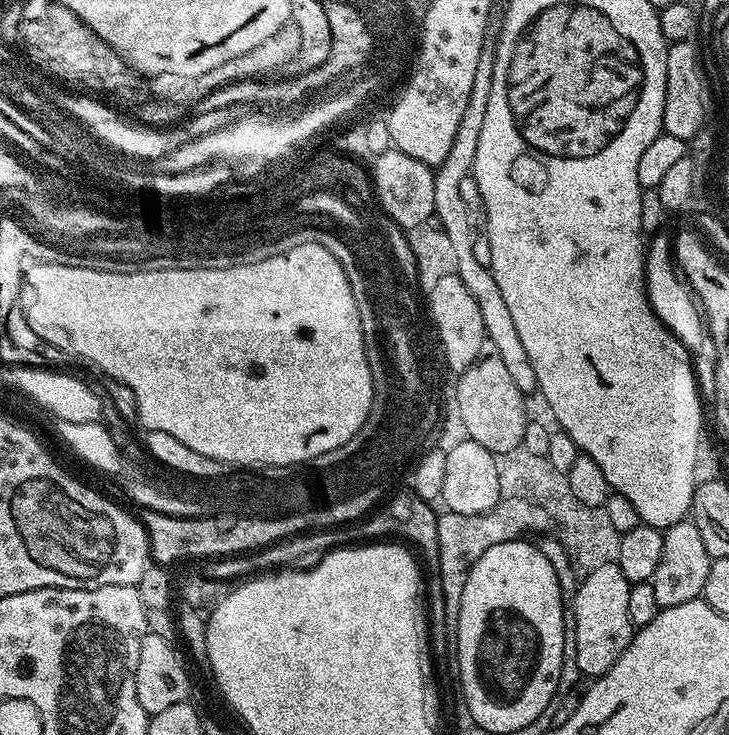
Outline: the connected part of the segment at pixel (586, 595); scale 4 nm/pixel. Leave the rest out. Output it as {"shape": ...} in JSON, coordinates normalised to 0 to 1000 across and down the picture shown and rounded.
{"shape":[[[833,767],[811,774],[807,784],[790,796],[790,810],[783,812],[789,834],[789,872],[791,901],[797,921],[816,922],[831,917],[842,901],[864,879],[870,856],[864,846],[864,796],[859,781],[846,767]]]}

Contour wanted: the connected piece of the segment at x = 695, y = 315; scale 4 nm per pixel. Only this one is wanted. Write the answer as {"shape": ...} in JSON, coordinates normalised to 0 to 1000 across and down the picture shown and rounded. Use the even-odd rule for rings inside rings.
{"shape":[[[896,320],[886,337],[883,380],[889,389],[889,405],[894,410],[900,431],[938,467],[945,480],[951,482],[962,475],[963,463],[968,456],[968,441],[963,434],[957,410],[949,401],[949,393],[944,390],[929,366],[923,322],[911,320]]]}

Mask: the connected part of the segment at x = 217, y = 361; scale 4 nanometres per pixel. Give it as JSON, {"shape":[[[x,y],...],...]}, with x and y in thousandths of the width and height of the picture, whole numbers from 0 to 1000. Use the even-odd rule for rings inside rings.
{"shape":[[[406,329],[395,343],[365,351],[346,361],[316,362],[314,366],[209,366],[199,370],[165,371],[155,367],[102,363],[73,370],[40,371],[36,399],[37,435],[62,452],[71,463],[92,463],[115,484],[126,484],[143,495],[148,506],[159,506],[165,517],[176,517],[176,529],[192,544],[198,582],[219,582],[244,596],[244,601],[283,618],[283,623],[302,626],[309,634],[392,634],[418,631],[449,614],[462,612],[502,574],[510,556],[510,512],[503,495],[497,438],[480,384],[455,337],[443,331],[414,333]]]}

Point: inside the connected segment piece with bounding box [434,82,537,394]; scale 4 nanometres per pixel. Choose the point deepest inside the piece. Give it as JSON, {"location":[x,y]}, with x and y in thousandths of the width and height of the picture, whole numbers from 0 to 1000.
{"location":[619,280]}

